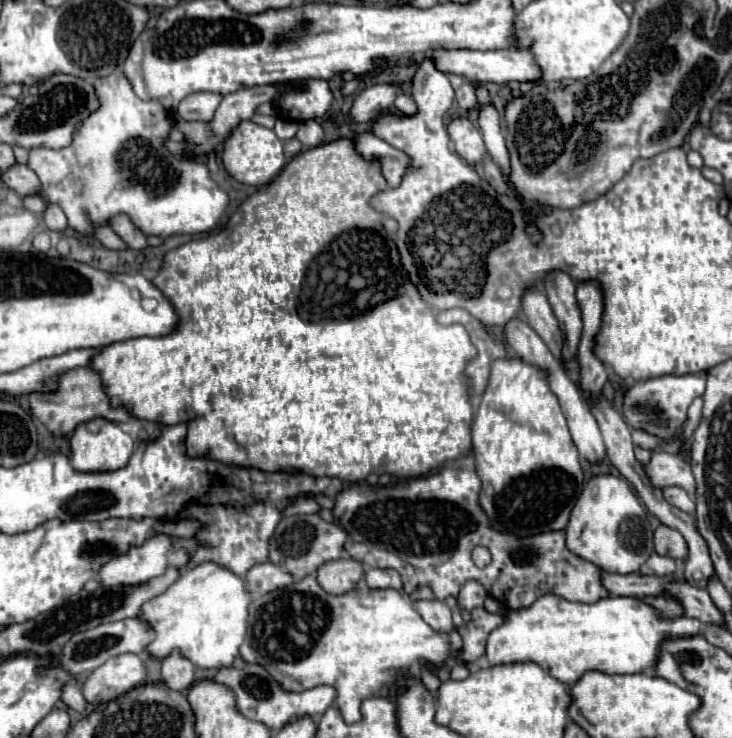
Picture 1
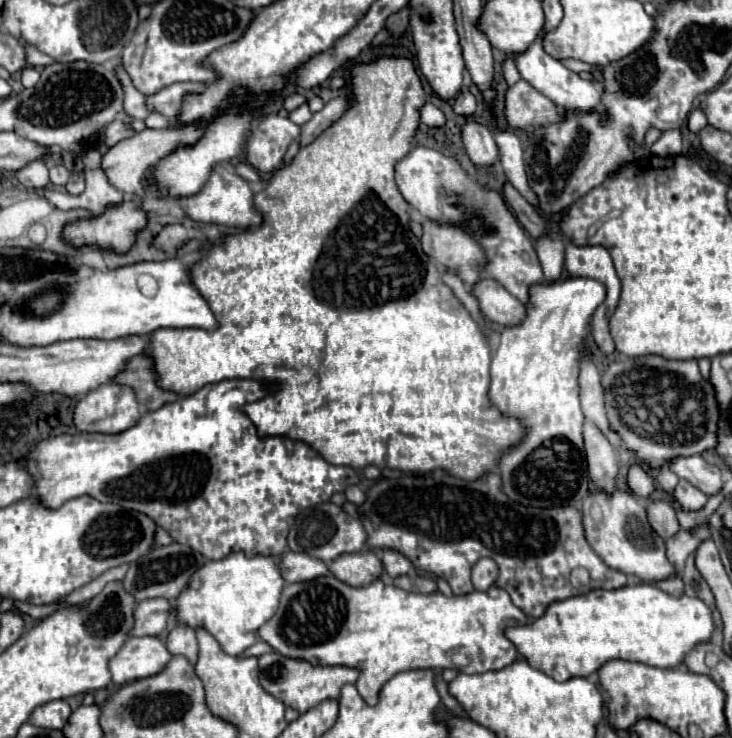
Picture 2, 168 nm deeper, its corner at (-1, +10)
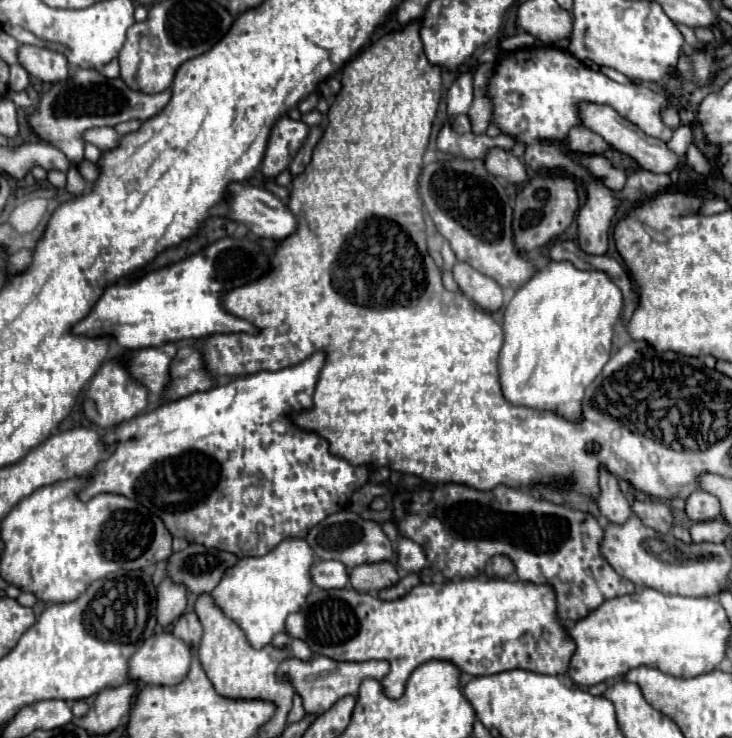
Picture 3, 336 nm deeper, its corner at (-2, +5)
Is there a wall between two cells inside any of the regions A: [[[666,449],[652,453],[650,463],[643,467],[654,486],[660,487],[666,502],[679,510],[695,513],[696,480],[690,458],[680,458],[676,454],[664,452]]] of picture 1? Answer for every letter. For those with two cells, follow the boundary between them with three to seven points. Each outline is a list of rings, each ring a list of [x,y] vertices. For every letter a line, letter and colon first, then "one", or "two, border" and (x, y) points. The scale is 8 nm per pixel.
A: two, border (661, 488), (677, 485), (682, 487), (693, 498)

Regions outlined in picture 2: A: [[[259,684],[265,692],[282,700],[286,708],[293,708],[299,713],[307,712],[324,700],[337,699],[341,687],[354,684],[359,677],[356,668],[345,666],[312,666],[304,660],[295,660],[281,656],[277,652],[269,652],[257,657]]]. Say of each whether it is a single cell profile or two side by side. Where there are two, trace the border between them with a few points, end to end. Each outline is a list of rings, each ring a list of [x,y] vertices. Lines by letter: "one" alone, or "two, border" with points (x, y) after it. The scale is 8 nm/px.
A: one

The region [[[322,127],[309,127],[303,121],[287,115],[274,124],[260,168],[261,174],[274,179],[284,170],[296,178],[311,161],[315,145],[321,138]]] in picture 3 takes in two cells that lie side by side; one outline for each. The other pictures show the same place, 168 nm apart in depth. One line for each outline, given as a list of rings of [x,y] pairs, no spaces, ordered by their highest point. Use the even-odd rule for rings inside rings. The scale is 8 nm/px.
[[[287,115],[274,124],[260,168],[261,174],[274,179],[284,170],[289,170],[293,157],[309,138],[311,127],[303,121]]]
[[[314,126],[310,130],[309,138],[302,144],[302,148],[293,157],[292,162],[289,165],[289,173],[292,178],[296,178],[297,175],[302,174],[306,168],[306,164],[311,161],[311,155],[315,145],[318,144],[318,140],[321,138],[322,127]]]

